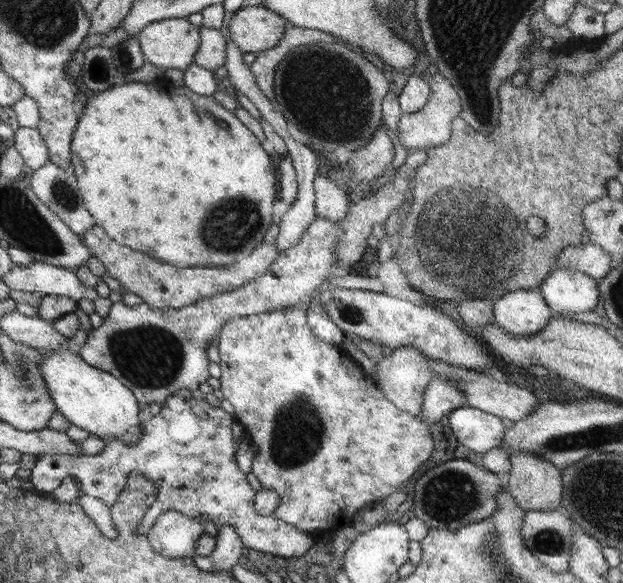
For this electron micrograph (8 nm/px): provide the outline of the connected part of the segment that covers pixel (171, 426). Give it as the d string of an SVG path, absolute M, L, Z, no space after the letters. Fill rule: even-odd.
M173 393L162 404L160 413L153 416L150 421L142 422L136 441L124 443L120 439L112 439L104 447L104 451L97 455L45 454L39 456L35 467L31 470L30 481L40 493L50 494L55 488L58 488L64 478L74 477L79 490L88 496L99 498L106 506L111 507L116 504L130 473L138 472L156 485L156 500L140 520L136 534L146 535L160 514L166 510L176 510L202 524L210 520L216 524L217 528L232 526L246 548L284 558L298 558L298 556L306 554L314 546L315 541L308 537L308 533L294 528L288 522L282 522L280 518L256 514L254 499L257 492L248 483L246 474L240 470L236 460L236 448L232 435L232 422L235 421L235 417L220 407L214 408L206 400L198 398L185 400L178 393Z

